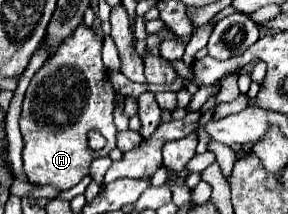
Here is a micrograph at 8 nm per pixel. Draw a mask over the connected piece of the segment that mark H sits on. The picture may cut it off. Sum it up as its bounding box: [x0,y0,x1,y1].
[20,25,116,191]

